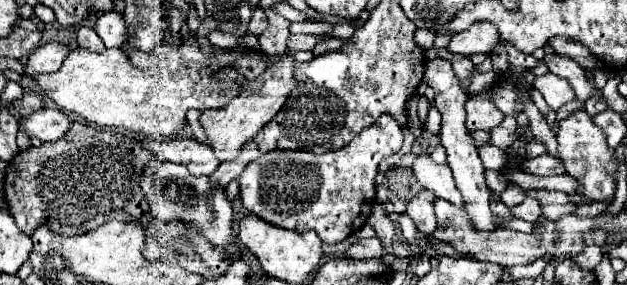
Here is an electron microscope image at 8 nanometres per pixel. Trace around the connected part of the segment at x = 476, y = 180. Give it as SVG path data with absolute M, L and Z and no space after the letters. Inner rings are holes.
M434 58L426 64L426 72L424 72L424 78L428 80L428 84L432 86L436 98L434 98L434 106L438 108L438 112L442 114L442 130L440 130L440 142L442 146L446 148L446 154L448 154L448 166L454 174L454 180L456 180L456 186L458 190L462 192L462 198L464 198L464 210L468 212L470 216L470 222L474 226L474 230L478 232L490 232L496 228L494 224L494 214L490 210L490 190L484 182L484 166L480 162L480 156L478 156L478 150L474 146L474 140L470 138L468 134L468 128L466 128L466 112L464 112L464 104L468 100L468 92L460 86L460 80L456 78L452 66L448 60L442 60L442 58Z

